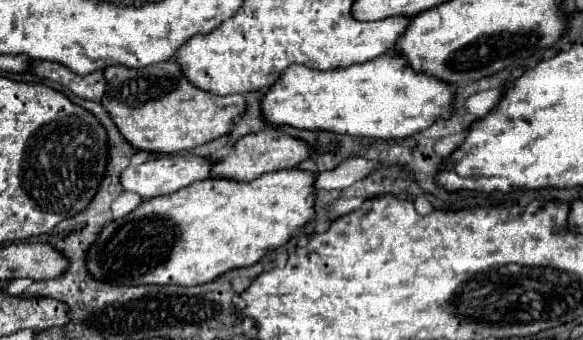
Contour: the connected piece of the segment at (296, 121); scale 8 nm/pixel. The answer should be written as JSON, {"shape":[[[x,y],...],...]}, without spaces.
{"shape":[[[384,53],[372,61],[350,65],[332,71],[312,71],[304,65],[290,65],[282,77],[264,93],[260,101],[262,119],[274,127],[294,127],[306,131],[330,131],[350,137],[376,137],[376,139],[400,139],[428,129],[434,119],[450,117],[452,91],[444,81],[416,73],[406,65],[406,59],[398,53]]]}

